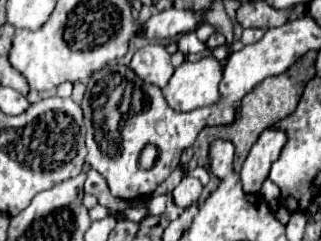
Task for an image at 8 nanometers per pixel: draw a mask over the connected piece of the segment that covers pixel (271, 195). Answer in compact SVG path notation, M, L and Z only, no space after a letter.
M266 179L266 181L264 181L264 185L262 185L260 193L262 193L262 197L264 197L266 201L272 201L272 203L270 203L270 207L278 205L276 201L278 201L278 197L280 197L280 189L278 189L270 179Z

